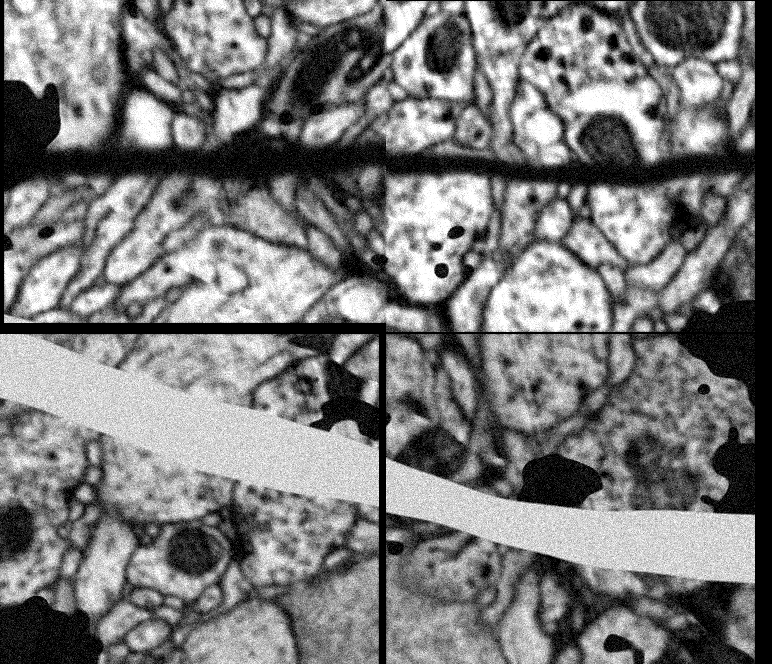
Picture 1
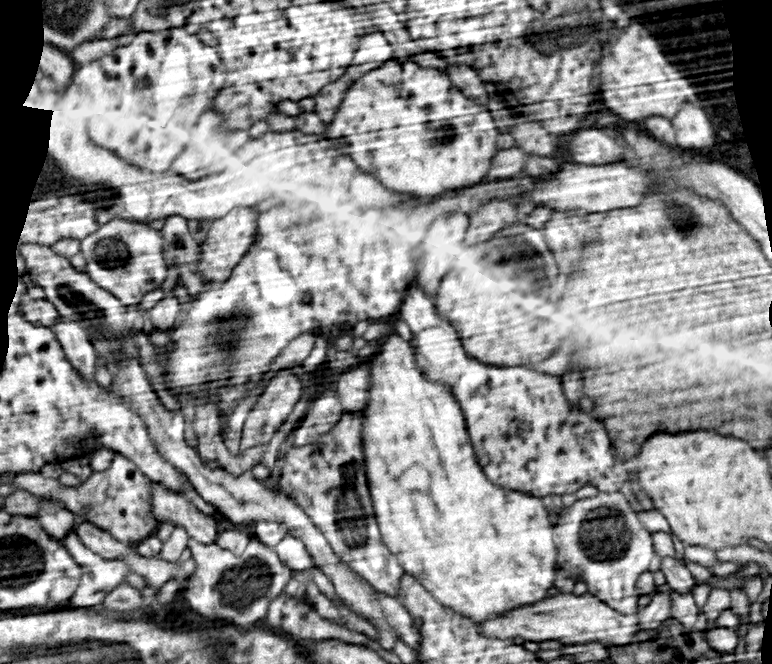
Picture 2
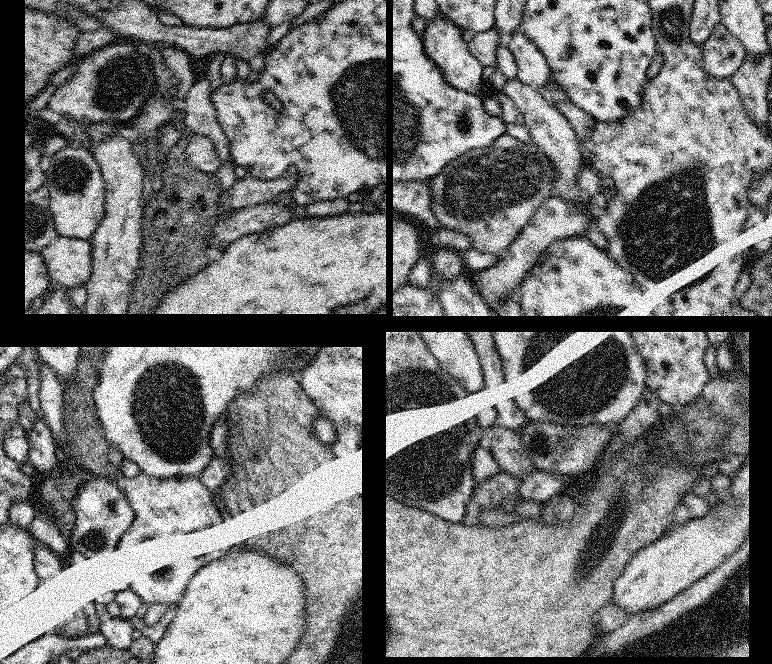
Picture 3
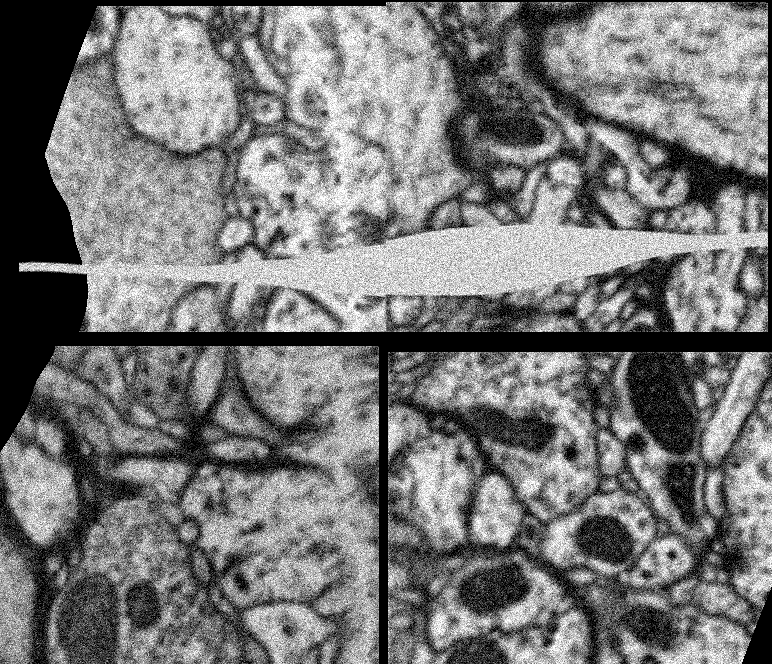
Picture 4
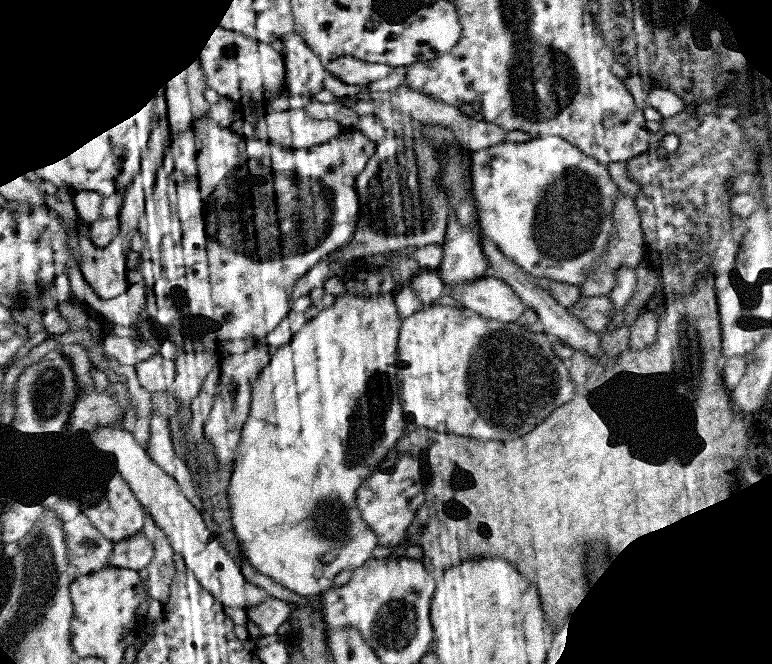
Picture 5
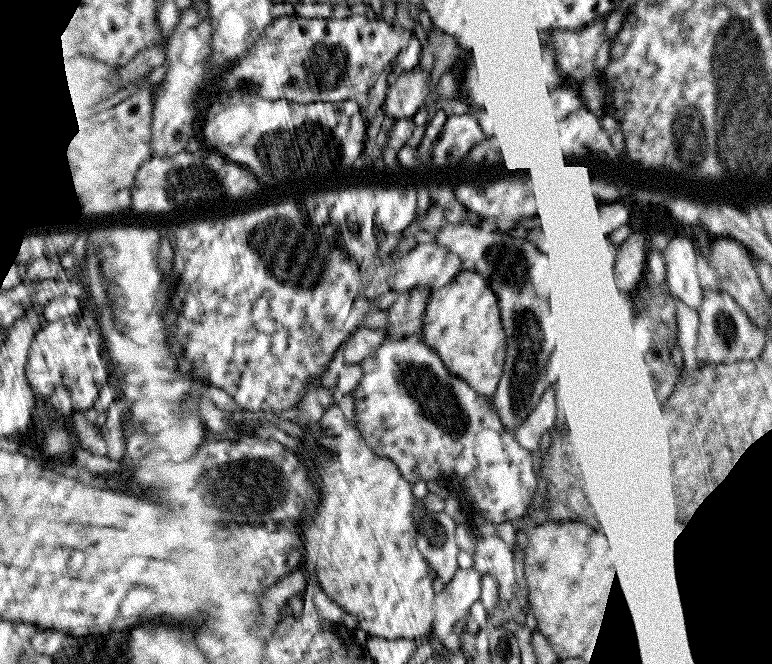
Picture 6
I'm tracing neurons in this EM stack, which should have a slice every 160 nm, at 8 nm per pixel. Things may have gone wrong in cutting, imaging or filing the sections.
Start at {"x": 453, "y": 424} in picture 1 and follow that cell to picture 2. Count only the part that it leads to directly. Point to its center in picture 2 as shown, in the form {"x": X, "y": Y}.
{"x": 484, "y": 222}

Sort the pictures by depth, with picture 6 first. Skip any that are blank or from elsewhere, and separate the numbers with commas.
6, 4, 1, 2, 5, 3

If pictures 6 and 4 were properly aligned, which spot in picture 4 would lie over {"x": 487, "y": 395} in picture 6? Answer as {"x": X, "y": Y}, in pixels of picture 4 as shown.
{"x": 277, "y": 254}

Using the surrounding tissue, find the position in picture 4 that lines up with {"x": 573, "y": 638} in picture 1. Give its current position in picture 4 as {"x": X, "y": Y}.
{"x": 73, "y": 471}

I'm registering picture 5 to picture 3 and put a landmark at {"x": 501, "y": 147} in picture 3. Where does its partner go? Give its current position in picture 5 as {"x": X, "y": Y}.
{"x": 380, "y": 147}

